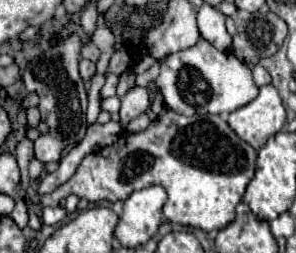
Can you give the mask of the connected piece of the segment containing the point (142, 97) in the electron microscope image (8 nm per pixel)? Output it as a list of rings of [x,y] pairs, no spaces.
[[[131,87],[123,97],[121,97],[121,125],[127,125],[131,119],[139,117],[149,109],[149,91],[145,87]]]

